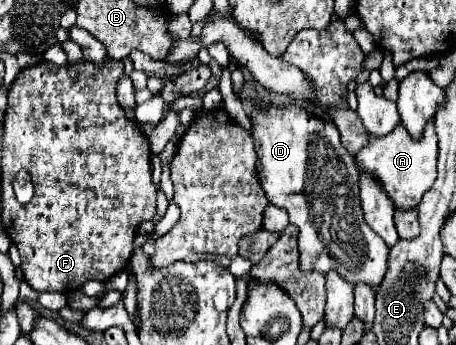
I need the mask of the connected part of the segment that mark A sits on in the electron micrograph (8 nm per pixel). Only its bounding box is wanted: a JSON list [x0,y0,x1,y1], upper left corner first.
[356,121,438,209]

